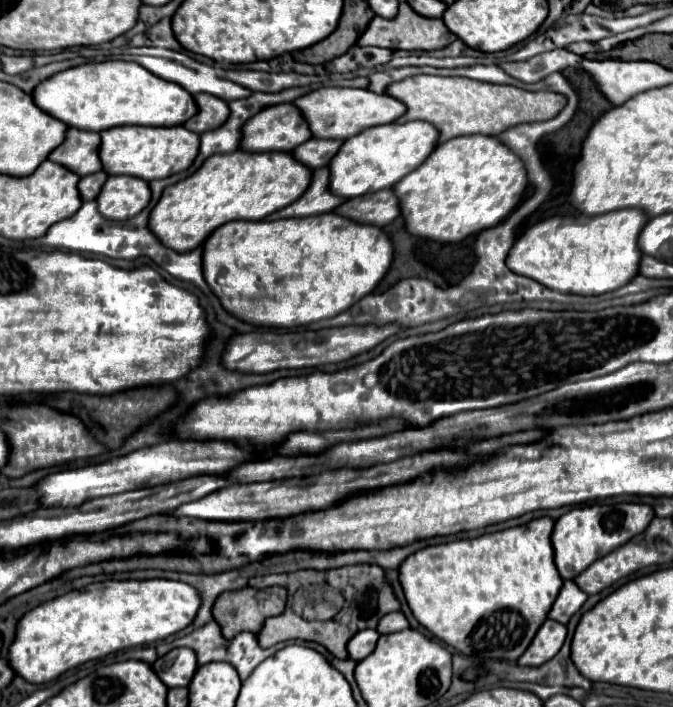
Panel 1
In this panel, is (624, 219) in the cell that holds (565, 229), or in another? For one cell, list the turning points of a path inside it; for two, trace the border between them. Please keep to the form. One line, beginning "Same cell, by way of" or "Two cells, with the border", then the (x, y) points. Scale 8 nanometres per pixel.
Same cell, by way of (588, 242), (595, 223)

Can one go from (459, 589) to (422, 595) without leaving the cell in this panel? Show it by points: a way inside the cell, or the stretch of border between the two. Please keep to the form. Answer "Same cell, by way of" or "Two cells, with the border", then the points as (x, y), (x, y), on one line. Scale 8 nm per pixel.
Same cell, by way of (440, 593)

